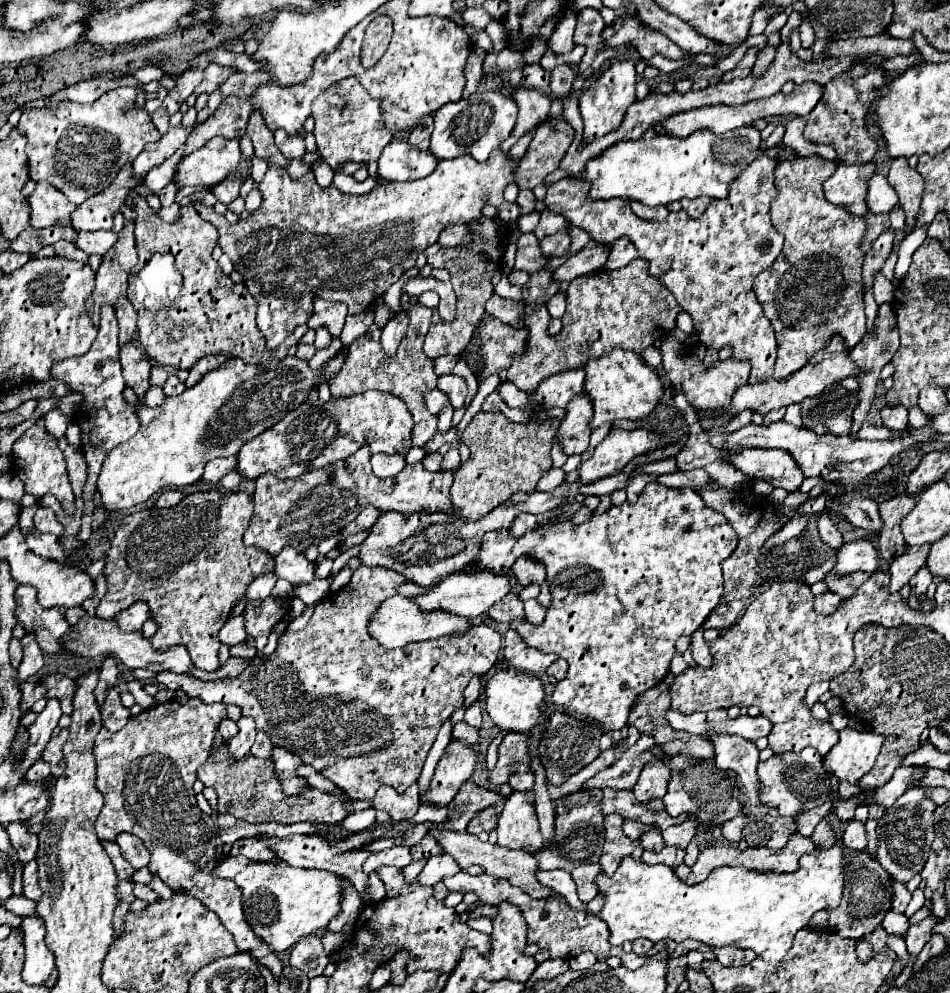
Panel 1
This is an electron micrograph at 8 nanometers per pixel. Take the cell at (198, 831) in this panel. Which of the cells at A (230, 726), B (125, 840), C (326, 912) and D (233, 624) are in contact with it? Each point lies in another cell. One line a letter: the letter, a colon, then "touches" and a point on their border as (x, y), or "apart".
A: touches (218, 726)
B: touches (140, 840)
C: touches (243, 910)
D: apart

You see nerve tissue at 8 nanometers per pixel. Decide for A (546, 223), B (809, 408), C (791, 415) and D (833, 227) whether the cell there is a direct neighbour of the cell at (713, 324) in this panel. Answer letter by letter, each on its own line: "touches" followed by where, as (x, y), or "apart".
A: touches (558, 214)
B: apart
C: apart
D: touches (768, 267)

